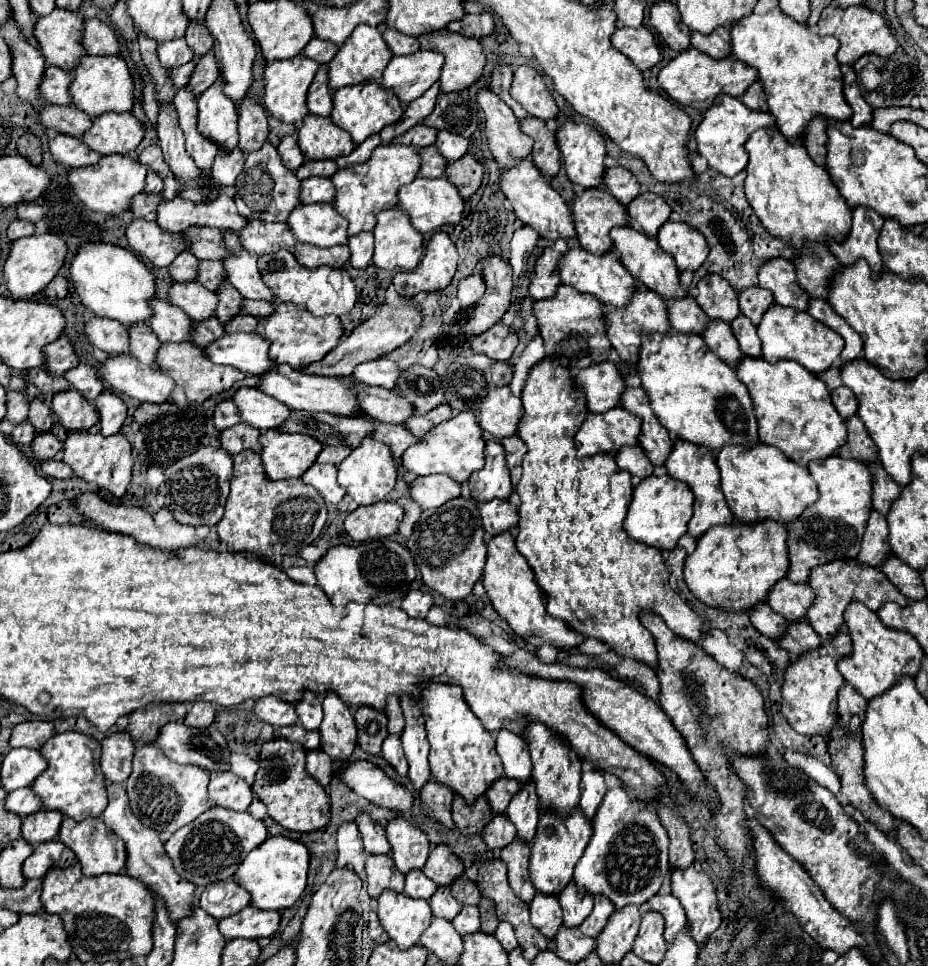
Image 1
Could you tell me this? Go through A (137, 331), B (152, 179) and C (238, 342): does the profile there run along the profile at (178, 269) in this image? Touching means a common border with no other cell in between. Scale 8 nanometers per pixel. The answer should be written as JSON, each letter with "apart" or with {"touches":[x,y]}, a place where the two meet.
{"A":"apart","B":"apart","C":"apart"}

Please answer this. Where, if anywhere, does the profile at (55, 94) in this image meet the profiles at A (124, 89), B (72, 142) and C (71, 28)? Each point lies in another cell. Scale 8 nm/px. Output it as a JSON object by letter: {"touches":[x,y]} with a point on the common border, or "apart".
{"A":{"touches":[68,88]},"B":"apart","C":{"touches":[59,67]}}

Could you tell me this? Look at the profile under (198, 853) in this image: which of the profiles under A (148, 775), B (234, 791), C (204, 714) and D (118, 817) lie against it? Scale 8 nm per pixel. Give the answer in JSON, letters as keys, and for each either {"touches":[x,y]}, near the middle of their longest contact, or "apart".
{"A":{"touches":[193,820]},"B":{"touches":[229,808]},"C":"apart","D":{"touches":[175,869]}}

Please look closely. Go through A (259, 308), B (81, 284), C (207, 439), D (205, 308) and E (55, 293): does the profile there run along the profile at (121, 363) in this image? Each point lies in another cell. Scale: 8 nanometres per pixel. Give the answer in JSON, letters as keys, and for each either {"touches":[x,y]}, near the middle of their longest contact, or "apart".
{"A":"apart","B":"apart","C":{"touches":[155,403]},"D":"apart","E":"apart"}

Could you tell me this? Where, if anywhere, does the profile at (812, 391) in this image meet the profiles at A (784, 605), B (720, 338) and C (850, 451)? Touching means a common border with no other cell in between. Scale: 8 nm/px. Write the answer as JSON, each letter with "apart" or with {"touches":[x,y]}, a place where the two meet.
{"A":"apart","B":{"touches":[737,343]},"C":{"touches":[846,435]}}

